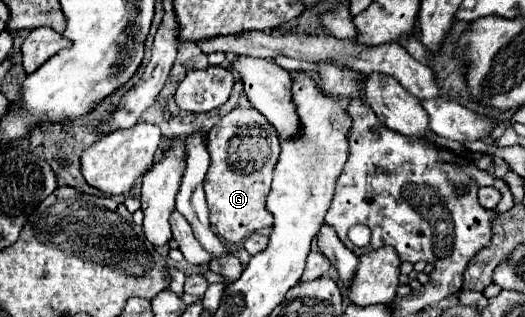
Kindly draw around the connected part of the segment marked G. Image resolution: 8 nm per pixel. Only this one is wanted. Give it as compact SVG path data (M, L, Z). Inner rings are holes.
M235 108L225 114L209 132L211 166L205 176L209 222L227 242L241 242L273 224L265 200L271 192L273 168L279 160L279 138L275 128L257 110Z

